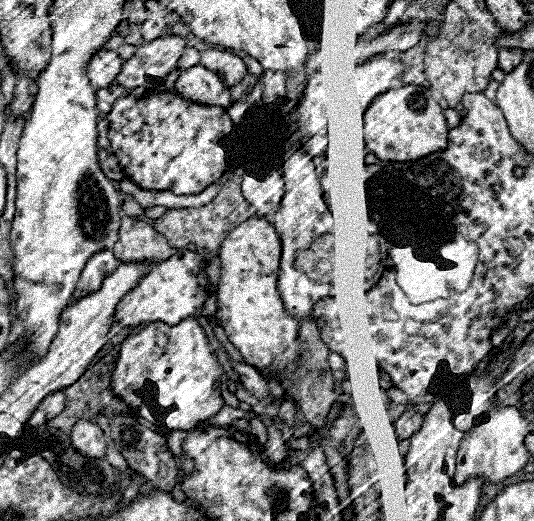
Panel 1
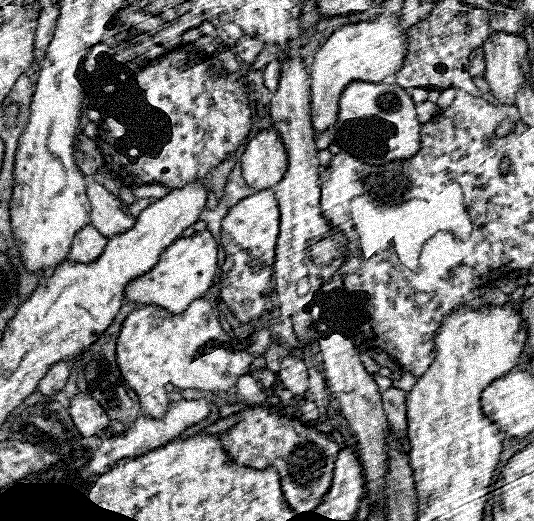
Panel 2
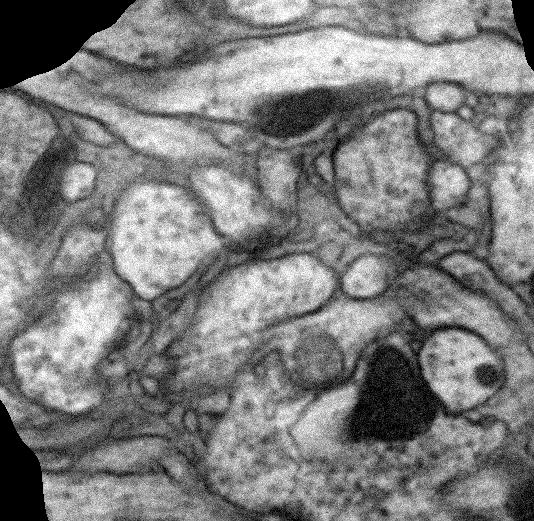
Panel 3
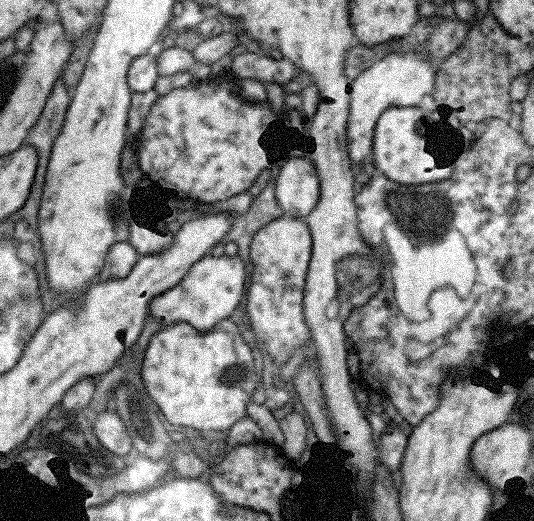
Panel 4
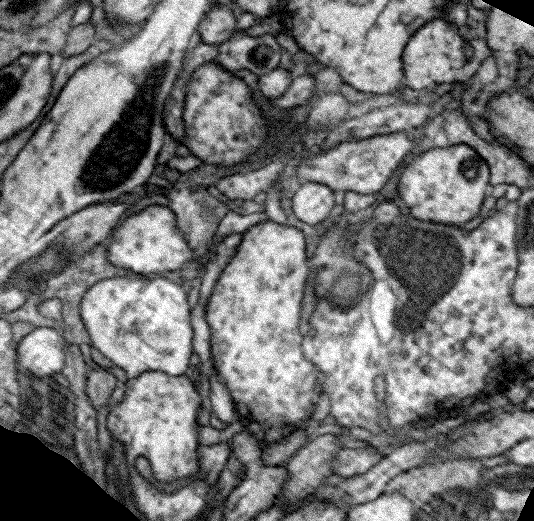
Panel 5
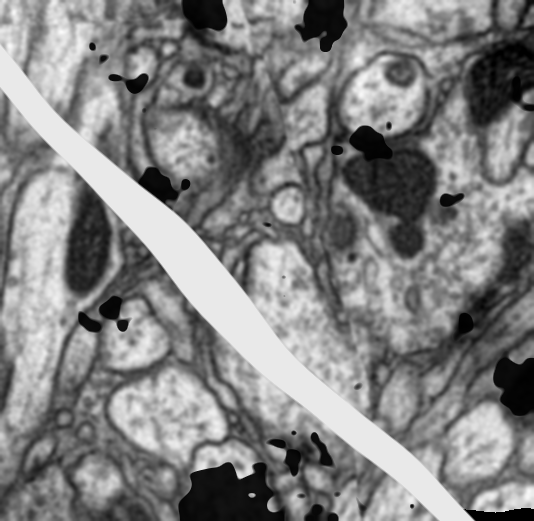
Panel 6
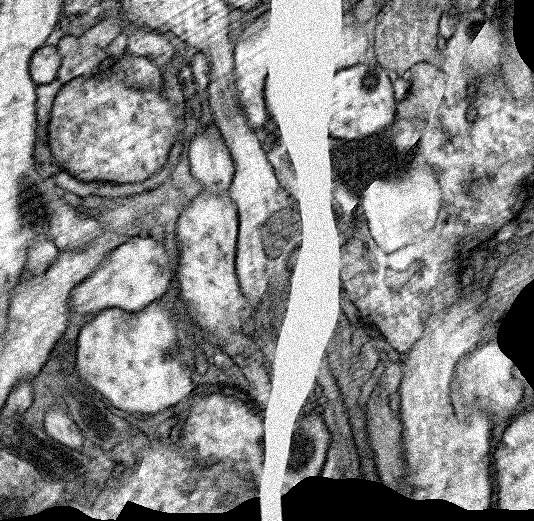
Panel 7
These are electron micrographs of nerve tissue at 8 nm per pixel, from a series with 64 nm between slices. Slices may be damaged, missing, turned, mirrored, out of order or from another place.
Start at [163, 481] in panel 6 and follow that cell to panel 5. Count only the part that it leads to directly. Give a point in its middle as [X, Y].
[100, 385]

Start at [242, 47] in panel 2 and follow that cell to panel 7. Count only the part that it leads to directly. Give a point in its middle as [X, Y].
[160, 50]

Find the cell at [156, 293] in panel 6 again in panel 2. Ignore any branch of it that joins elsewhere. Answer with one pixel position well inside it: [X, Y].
[109, 217]

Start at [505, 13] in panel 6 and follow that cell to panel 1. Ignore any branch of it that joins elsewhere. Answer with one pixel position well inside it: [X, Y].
[502, 2]

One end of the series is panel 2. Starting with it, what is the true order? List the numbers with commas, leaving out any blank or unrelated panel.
2, 4, 7, 1, 3, 5, 6

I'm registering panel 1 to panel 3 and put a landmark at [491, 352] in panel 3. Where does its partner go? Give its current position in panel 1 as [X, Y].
[395, 88]

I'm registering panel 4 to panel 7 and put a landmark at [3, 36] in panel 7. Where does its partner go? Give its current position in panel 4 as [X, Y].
[106, 38]

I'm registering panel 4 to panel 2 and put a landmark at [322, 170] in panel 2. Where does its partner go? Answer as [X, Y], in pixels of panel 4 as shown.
[357, 193]

